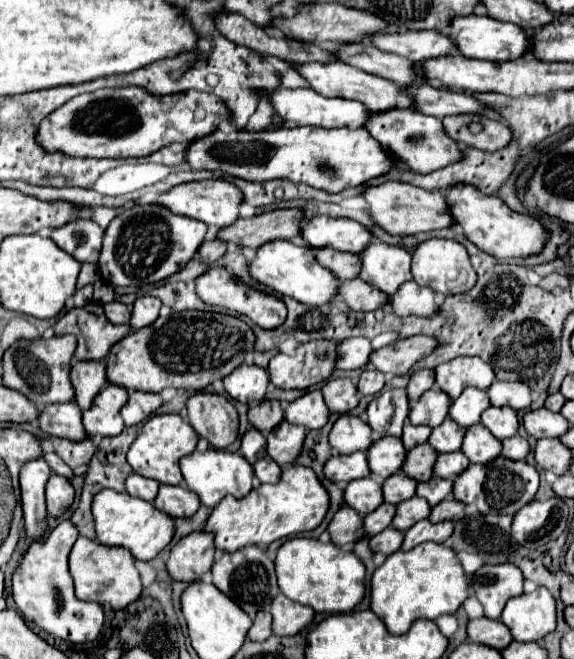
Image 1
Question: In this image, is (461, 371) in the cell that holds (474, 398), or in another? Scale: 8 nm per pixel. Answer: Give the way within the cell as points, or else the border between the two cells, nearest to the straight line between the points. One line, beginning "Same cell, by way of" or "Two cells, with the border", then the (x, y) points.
Two cells, with the border (452, 400), (460, 397), (462, 391), (471, 386), (477, 387), (481, 390), (487, 390)

